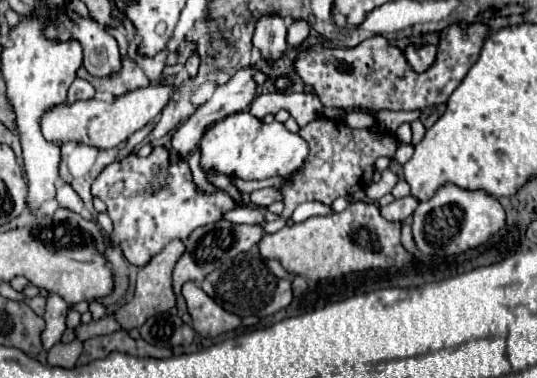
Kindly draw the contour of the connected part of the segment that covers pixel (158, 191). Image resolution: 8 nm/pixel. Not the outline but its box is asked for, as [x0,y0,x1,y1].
[92,147,238,267]

